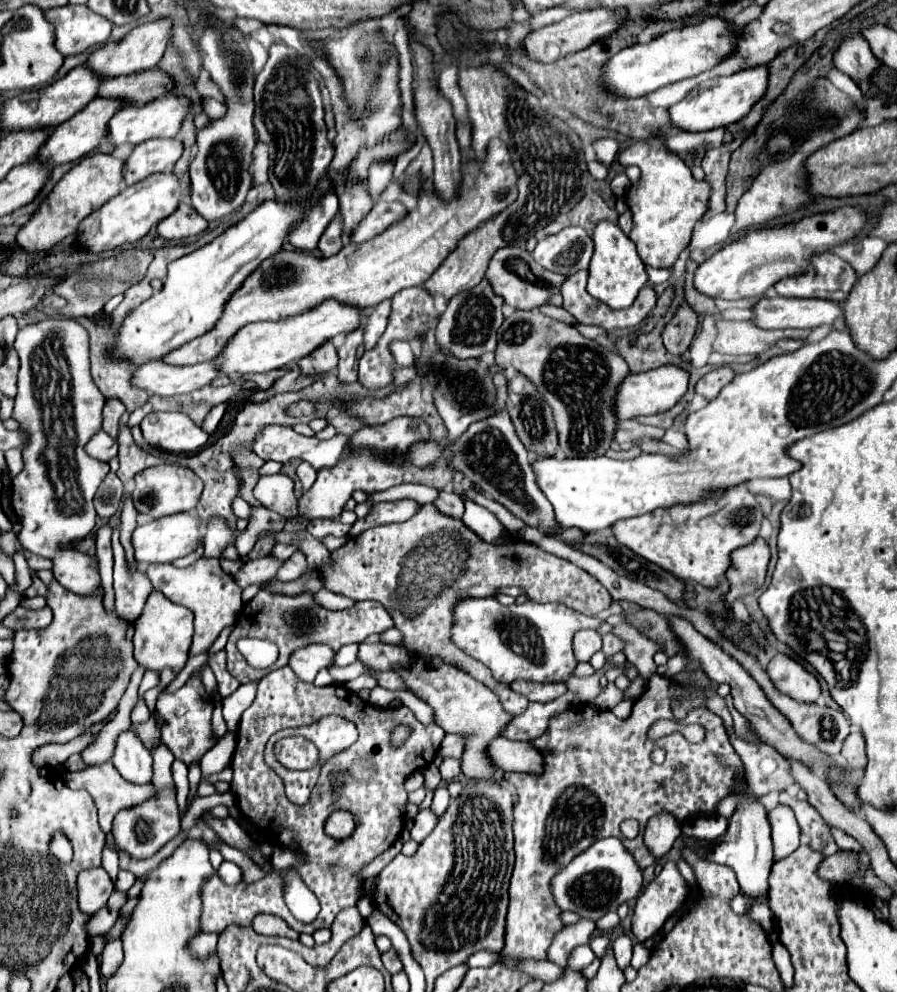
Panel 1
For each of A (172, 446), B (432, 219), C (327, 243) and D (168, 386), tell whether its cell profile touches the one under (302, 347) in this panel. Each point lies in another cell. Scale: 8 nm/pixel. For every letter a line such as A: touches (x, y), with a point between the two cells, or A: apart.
A: apart
B: touches (289, 316)
C: apart
D: touches (218, 366)

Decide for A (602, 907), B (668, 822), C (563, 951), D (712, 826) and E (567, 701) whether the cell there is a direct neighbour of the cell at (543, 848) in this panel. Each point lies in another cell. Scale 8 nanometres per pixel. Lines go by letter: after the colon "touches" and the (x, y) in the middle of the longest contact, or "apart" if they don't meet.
A: touches (569, 862)
B: touches (644, 829)
C: touches (551, 942)
D: touches (702, 815)
E: touches (553, 718)

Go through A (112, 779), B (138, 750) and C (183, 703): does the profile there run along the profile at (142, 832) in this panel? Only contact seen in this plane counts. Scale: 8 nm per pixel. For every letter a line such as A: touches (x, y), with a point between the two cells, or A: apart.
A: touches (132, 805)
B: touches (152, 767)
C: touches (169, 750)

